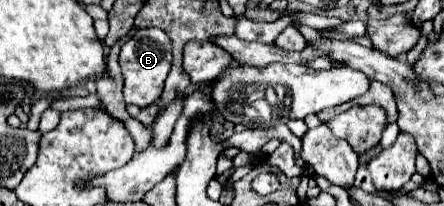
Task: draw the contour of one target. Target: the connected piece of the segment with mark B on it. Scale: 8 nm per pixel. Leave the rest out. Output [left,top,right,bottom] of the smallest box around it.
[120,28,172,106]

